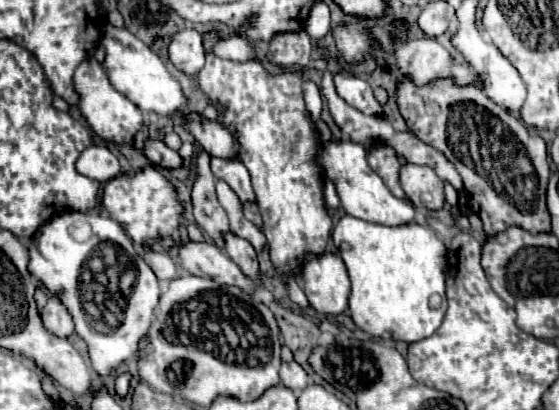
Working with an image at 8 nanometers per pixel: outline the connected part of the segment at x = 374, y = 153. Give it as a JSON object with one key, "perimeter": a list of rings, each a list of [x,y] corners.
{"perimeter":[[[376,145],[368,151],[368,163],[372,167],[372,171],[376,171],[380,175],[380,179],[386,183],[386,187],[390,189],[392,195],[404,199],[404,191],[398,183],[398,169],[400,169],[400,159],[396,155],[396,151],[388,145]]]}

